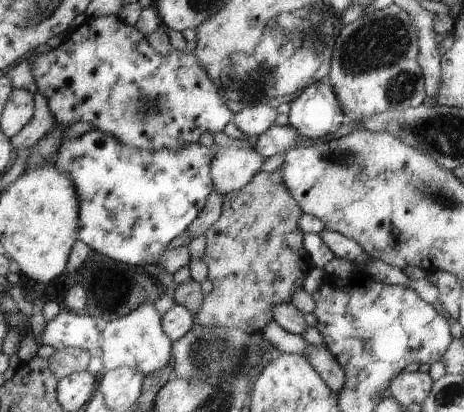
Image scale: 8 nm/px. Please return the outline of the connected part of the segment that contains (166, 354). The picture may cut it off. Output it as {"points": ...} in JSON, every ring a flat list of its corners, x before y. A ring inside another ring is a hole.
{"points":[[143,303,132,313,102,324,99,356,103,361,105,371,115,370,126,366,133,370,140,370,144,377,159,369,165,368,172,359,174,341,162,331,160,315,152,303]]}

